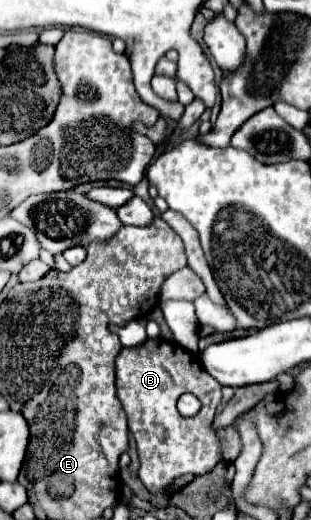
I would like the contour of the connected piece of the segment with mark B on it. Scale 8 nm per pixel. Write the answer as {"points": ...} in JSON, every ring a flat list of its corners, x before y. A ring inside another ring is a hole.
{"points":[[145,340,137,348,123,348,115,360,117,394,127,412,129,430,135,436,139,454,139,478,151,492,165,490,183,474,201,476,211,472,221,462,219,436,213,430,213,418,221,402,221,384,209,376,195,354,179,344],[191,392,201,400,199,414,185,418,177,410,181,394],[173,430,173,436,169,436]]}

